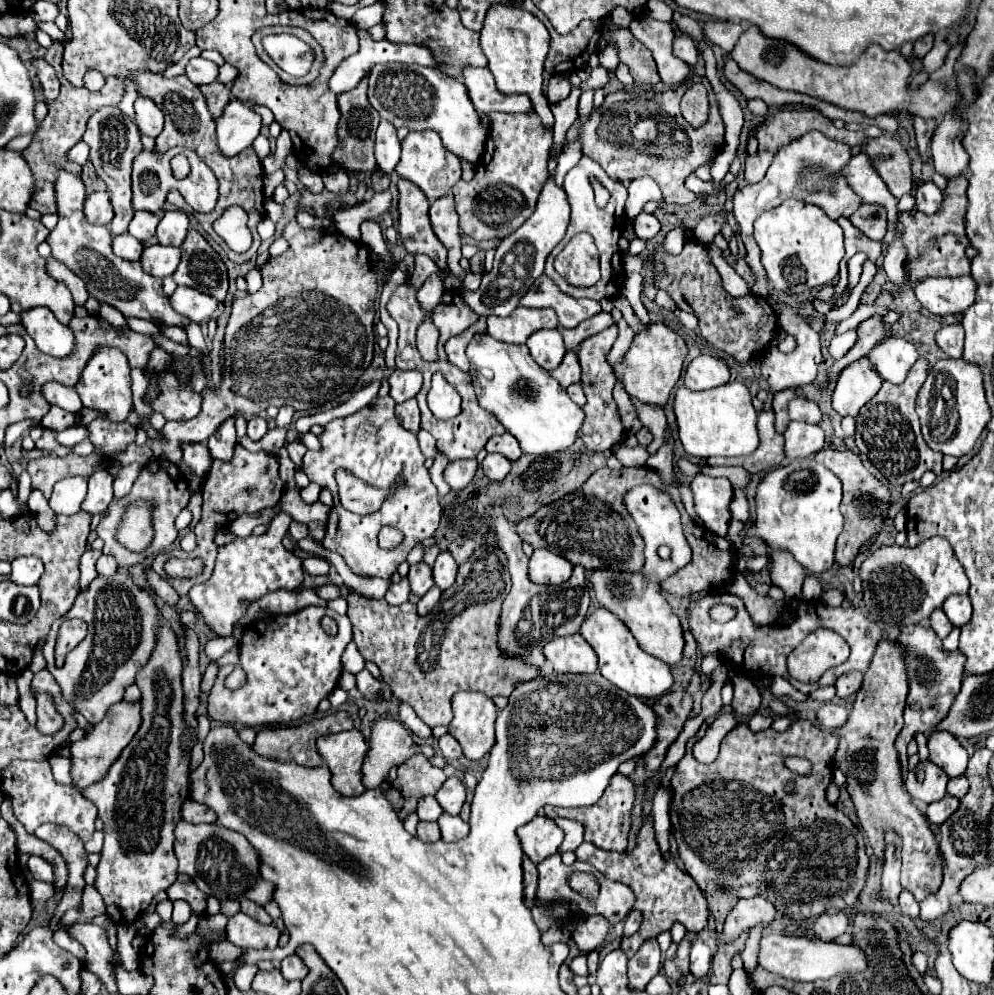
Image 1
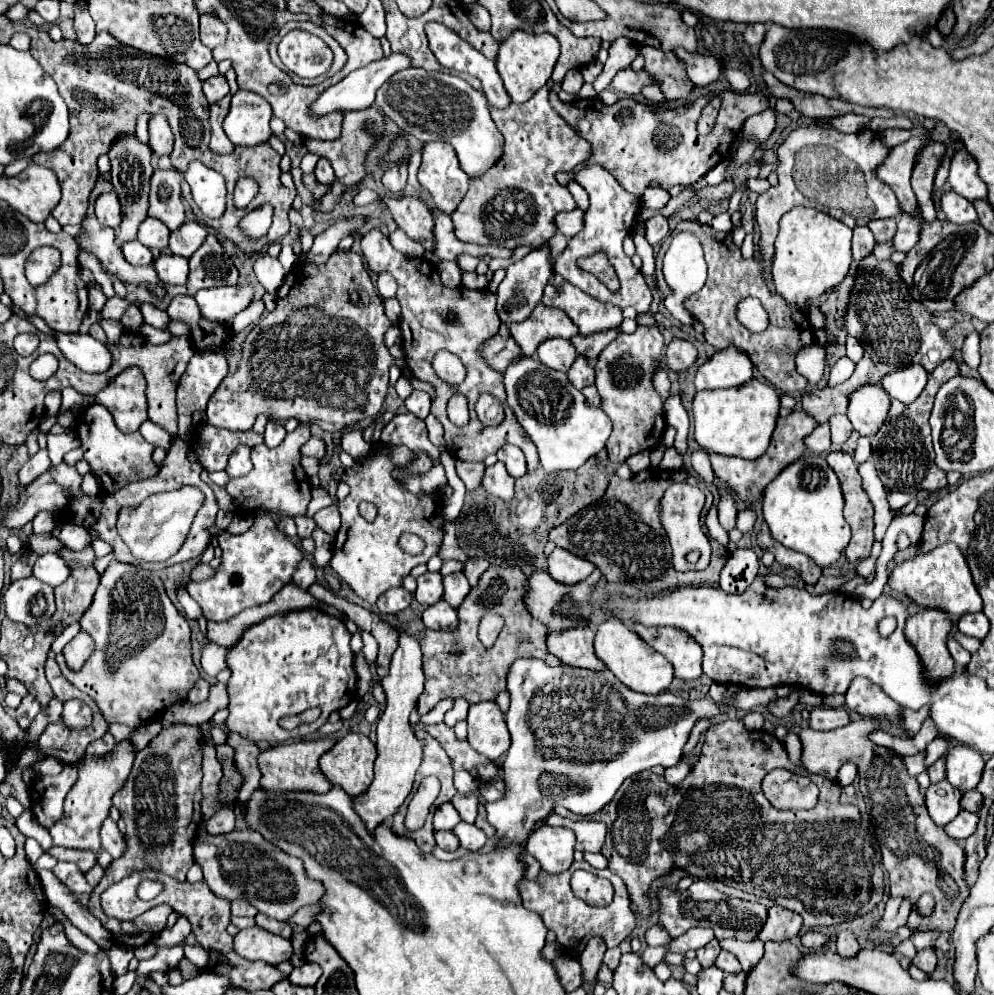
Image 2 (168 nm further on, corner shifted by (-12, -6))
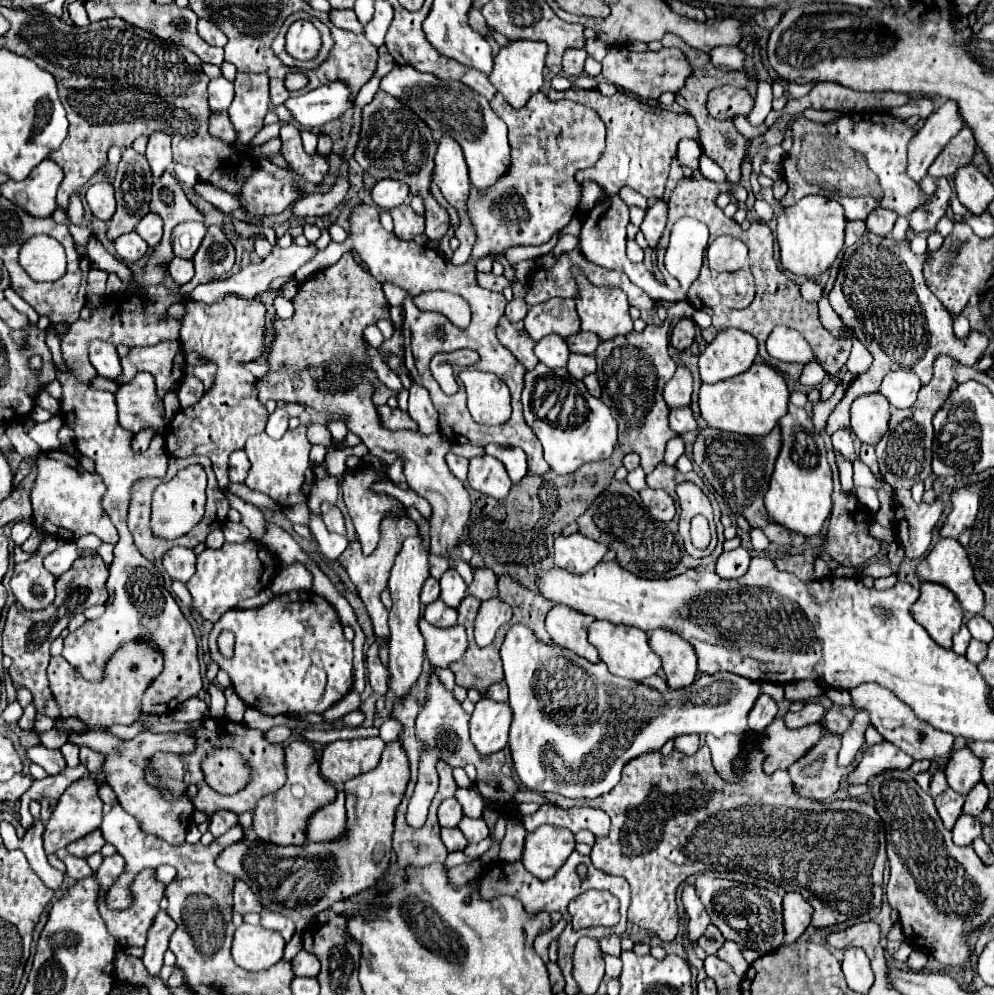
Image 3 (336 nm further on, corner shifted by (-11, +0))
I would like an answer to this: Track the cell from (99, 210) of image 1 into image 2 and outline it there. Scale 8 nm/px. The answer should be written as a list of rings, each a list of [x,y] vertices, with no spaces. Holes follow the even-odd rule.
[[[107,192],[107,194],[97,196],[95,216],[103,226],[111,226],[113,230],[121,224],[121,206],[119,206],[115,192]]]

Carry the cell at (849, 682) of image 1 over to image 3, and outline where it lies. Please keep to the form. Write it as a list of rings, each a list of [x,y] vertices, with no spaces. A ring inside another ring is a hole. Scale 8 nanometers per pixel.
[[[860,684],[856,688],[850,690],[852,696],[852,706],[856,710],[866,710],[870,714],[870,722],[872,726],[894,746],[902,748],[906,754],[910,754],[914,760],[934,760],[934,758],[942,758],[952,750],[954,744],[954,736],[934,730],[930,724],[918,720],[914,716],[914,712],[902,702],[898,700],[890,690],[878,686],[878,684]]]

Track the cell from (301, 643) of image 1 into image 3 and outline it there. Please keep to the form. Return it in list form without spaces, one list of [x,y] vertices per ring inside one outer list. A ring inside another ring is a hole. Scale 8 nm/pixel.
[[[290,592],[282,596],[274,596],[268,604],[250,610],[228,610],[209,633],[208,647],[212,660],[228,672],[236,694],[258,712],[266,716],[302,716],[308,712],[322,714],[336,702],[340,702],[352,688],[352,642],[344,638],[342,622],[336,610],[316,592]],[[230,630],[236,636],[236,646],[232,658],[226,658],[218,650],[220,632]]]

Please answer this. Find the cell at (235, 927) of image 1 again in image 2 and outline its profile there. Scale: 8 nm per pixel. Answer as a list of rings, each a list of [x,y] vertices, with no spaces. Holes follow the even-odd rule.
[[[259,926],[239,930],[235,936],[235,952],[245,960],[263,960],[271,966],[277,966],[293,956],[291,942],[277,934],[271,934]]]

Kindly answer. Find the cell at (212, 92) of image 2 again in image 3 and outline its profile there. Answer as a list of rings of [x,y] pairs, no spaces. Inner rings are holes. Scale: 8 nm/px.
[[[216,78],[210,80],[208,84],[208,102],[212,110],[228,110],[232,98],[234,98],[234,84],[228,82],[226,78]]]

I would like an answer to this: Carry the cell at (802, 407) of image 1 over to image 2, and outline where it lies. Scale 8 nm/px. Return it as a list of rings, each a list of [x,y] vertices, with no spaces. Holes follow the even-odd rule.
[[[835,414],[829,418],[829,422],[831,422],[831,442],[833,444],[845,444],[849,434],[853,432],[849,418],[845,414]]]

